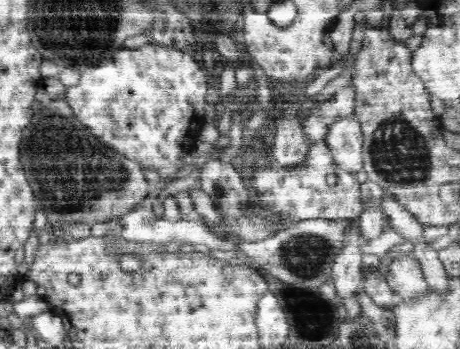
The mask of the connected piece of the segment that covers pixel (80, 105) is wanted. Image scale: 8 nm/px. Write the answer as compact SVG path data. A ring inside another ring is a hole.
M151 43L138 50L122 48L113 59L84 69L78 84L67 88L66 102L74 117L104 145L136 160L142 168L156 171L162 180L166 180L184 168L186 164L181 157L190 153L199 140L200 129L206 123L204 110L208 85L208 73L189 54Z

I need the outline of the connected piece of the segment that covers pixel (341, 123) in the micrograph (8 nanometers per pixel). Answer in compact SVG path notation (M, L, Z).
M338 118L330 124L326 134L326 145L338 167L350 175L364 169L362 158L363 132L358 120Z

